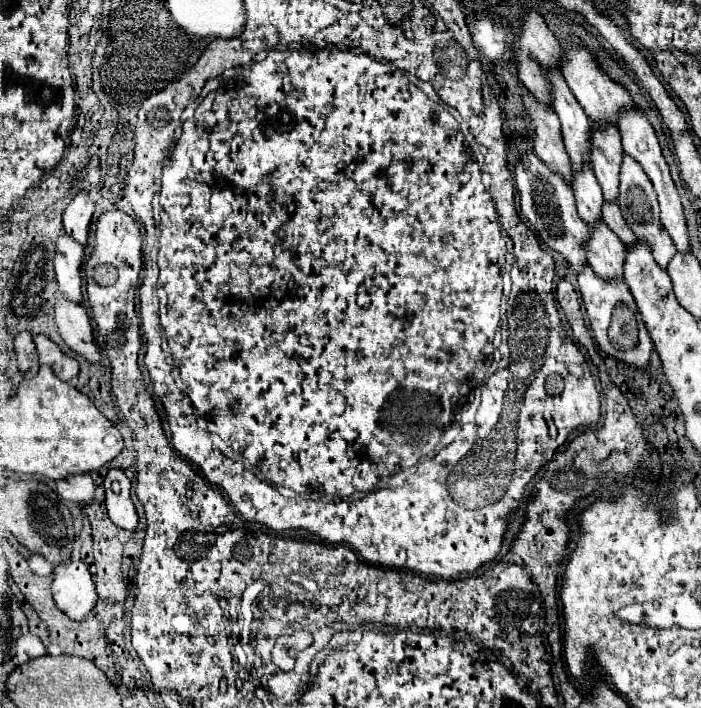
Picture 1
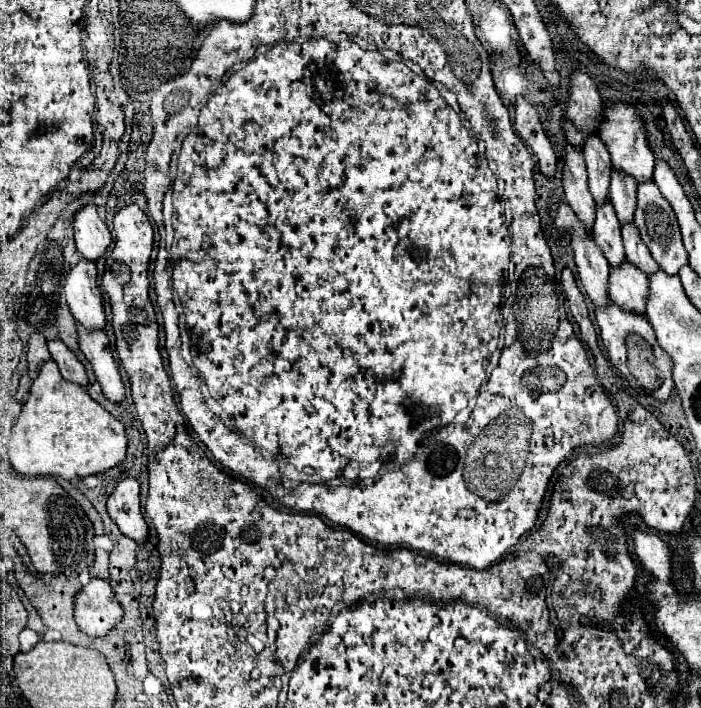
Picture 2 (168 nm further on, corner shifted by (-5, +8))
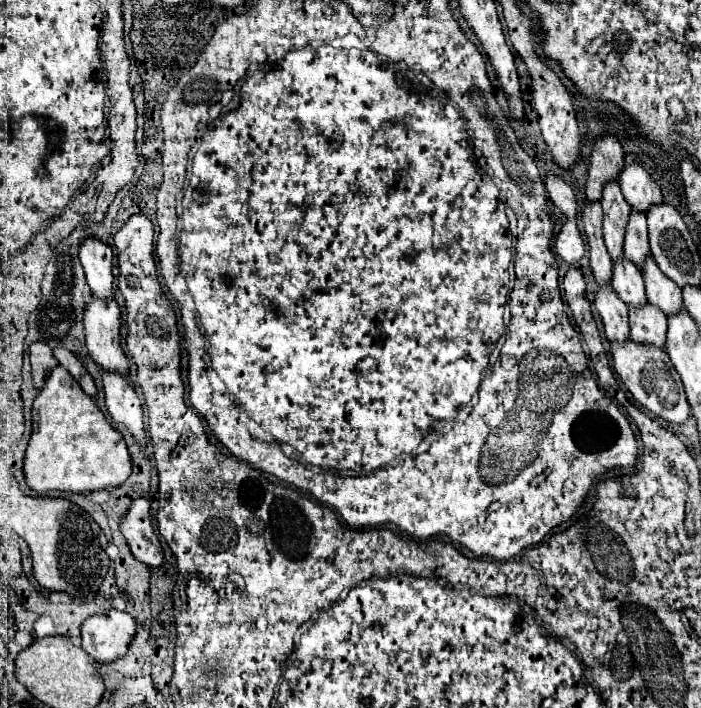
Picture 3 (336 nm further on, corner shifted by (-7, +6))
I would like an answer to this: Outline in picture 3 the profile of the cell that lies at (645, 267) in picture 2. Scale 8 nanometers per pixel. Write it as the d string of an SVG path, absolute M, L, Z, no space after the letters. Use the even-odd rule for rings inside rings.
M648 257L644 265L640 267L644 285L646 285L646 297L652 305L660 307L666 315L676 313L682 305L682 289L674 285L672 279L668 279L664 273L660 273L656 261Z

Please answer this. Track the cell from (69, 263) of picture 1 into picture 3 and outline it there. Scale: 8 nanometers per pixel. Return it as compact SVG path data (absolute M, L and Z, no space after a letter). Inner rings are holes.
M92 295L86 301L84 333L88 353L102 369L128 373L128 359L120 347L120 309L114 299Z

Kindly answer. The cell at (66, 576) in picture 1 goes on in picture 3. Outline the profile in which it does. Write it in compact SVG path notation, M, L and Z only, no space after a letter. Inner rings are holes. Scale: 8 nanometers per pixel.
M116 609L88 617L82 623L82 649L98 663L108 663L122 657L136 631L134 619Z

